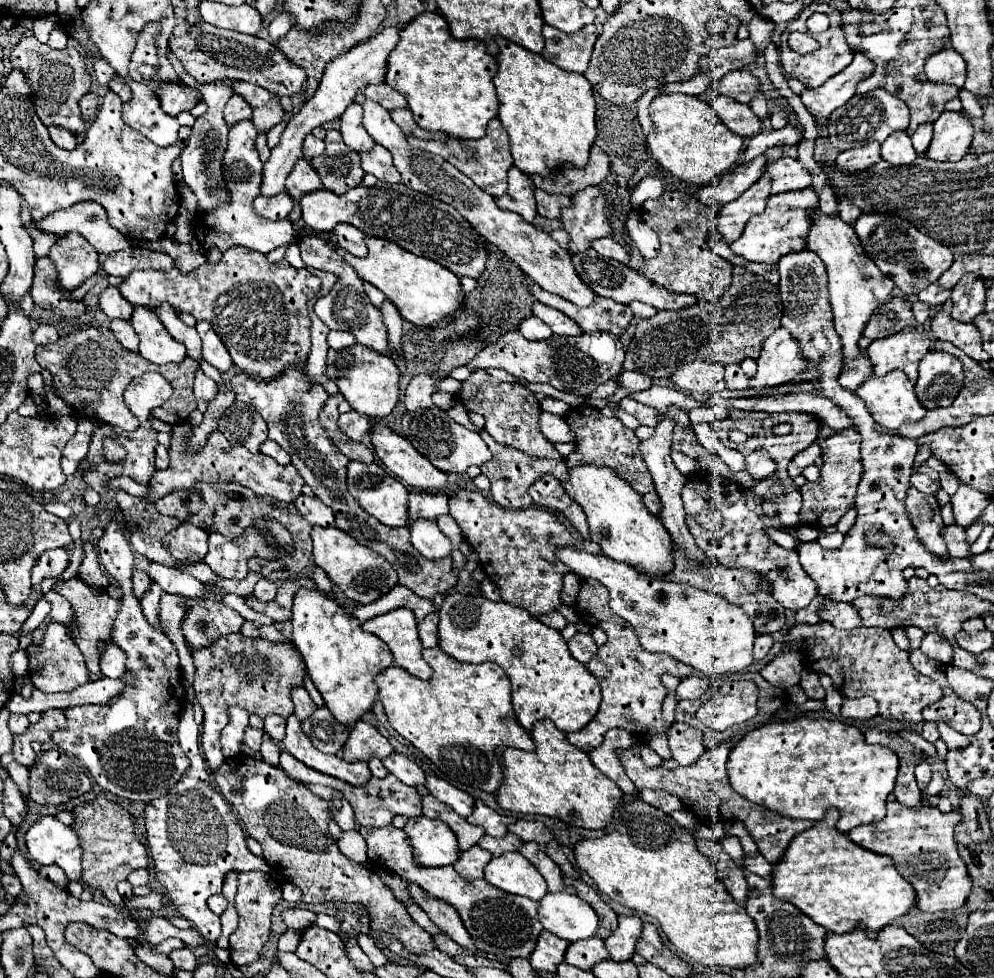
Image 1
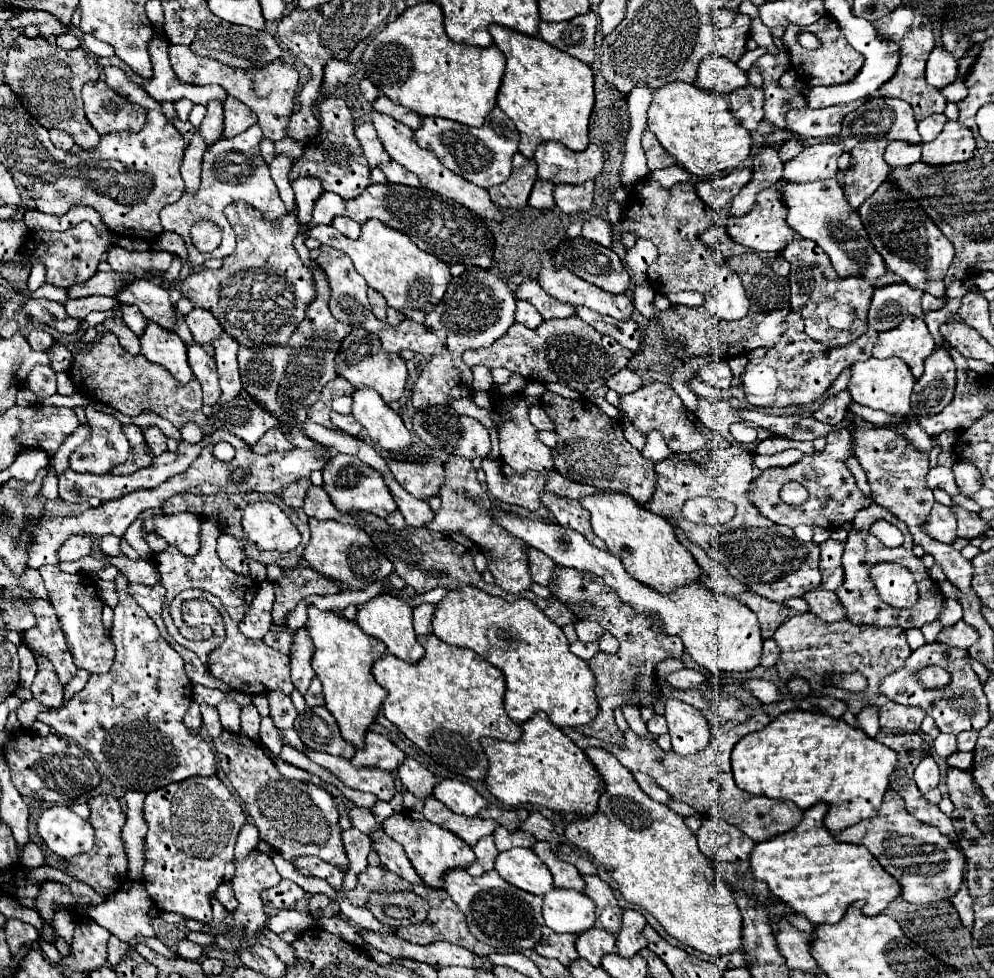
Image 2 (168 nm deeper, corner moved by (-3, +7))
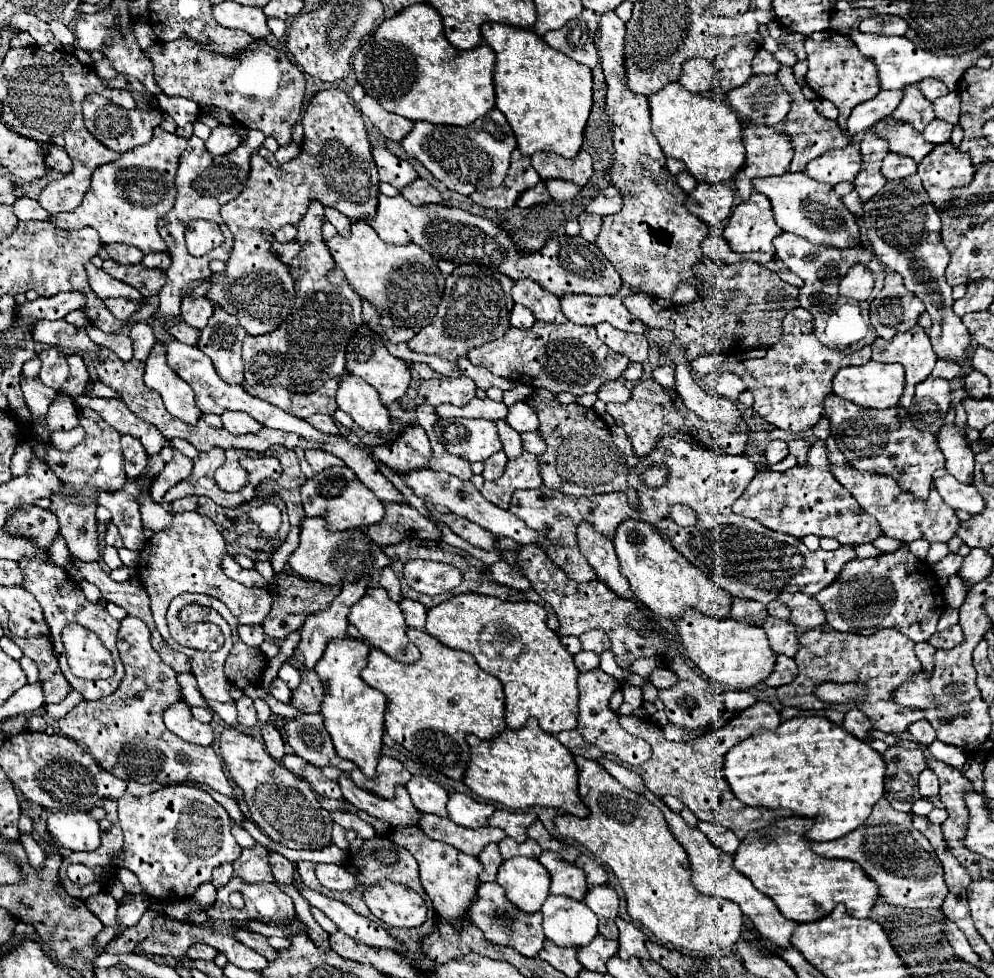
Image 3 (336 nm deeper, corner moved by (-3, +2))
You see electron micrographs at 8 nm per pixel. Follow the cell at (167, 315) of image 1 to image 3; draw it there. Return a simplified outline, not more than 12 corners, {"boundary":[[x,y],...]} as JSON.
{"boundary":[[86,263],[92,291],[100,299],[142,301],[134,287]]}

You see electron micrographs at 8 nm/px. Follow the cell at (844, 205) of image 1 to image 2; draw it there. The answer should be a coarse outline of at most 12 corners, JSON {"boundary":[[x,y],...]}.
{"boundary":[[864,140],[842,172],[844,198],[858,210],[888,178],[888,140]]}

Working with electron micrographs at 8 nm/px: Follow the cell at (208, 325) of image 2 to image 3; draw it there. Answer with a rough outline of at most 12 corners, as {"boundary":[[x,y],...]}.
{"boundary":[[184,295],[184,321],[204,329],[214,311],[206,297]]}

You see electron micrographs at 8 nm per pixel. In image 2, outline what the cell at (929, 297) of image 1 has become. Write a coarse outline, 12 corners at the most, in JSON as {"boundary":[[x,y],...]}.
{"boundary":[[932,294],[922,296],[922,310],[940,310],[946,296],[936,298]]}

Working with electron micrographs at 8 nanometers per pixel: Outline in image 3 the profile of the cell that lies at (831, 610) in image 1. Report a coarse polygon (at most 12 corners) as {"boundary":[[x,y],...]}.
{"boundary":[[780,595],[790,623],[814,629],[824,623],[820,605],[808,595]]}

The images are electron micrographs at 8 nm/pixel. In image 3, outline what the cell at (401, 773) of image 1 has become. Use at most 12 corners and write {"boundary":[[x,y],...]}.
{"boundary":[[414,775],[406,785],[418,811],[448,817],[448,793]]}

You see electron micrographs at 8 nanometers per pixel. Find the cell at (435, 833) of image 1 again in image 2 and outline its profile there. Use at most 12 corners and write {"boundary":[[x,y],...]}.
{"boundary":[[414,810],[382,826],[428,886],[466,868],[474,852]]}

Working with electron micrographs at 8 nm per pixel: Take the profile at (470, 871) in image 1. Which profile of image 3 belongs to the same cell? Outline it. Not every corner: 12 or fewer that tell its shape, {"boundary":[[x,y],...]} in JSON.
{"boundary":[[496,843],[488,845],[478,859],[484,865],[482,883],[494,881],[502,855]]}

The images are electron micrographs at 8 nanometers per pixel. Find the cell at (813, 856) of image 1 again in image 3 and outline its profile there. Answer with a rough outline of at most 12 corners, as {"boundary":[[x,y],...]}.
{"boundary":[[778,819],[734,853],[736,871],[796,923],[844,903],[868,917],[876,883],[812,853],[812,819]]}

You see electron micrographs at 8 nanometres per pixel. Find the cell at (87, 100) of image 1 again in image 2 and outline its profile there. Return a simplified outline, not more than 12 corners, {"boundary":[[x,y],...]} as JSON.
{"boundary":[[104,82],[82,88],[84,112],[98,134],[140,130],[144,110]]}

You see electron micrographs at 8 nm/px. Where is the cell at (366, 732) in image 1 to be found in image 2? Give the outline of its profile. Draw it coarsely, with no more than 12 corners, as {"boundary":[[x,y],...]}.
{"boundary":[[370,730],[354,766],[396,770],[404,752],[386,736]]}

